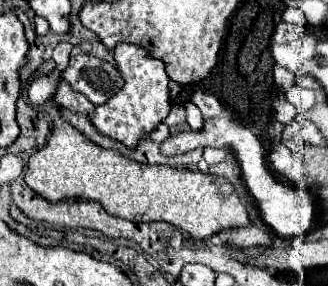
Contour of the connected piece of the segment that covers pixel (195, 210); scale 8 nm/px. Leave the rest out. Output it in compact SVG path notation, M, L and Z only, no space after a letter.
M52 115L52 133L46 145L30 157L28 171L26 171L26 183L28 187L44 197L50 203L64 201L68 197L76 199L88 199L98 201L110 215L122 217L128 221L166 221L176 227L184 227L192 239L206 239L212 237L224 229L236 229L250 225L246 207L238 201L238 195L234 193L234 187L224 179L216 175L204 175L190 169L172 169L166 165L140 165L136 161L130 161L124 155L118 155L114 149L102 149L94 145L90 139L86 139L80 131L76 131L70 123L66 123L60 115Z

